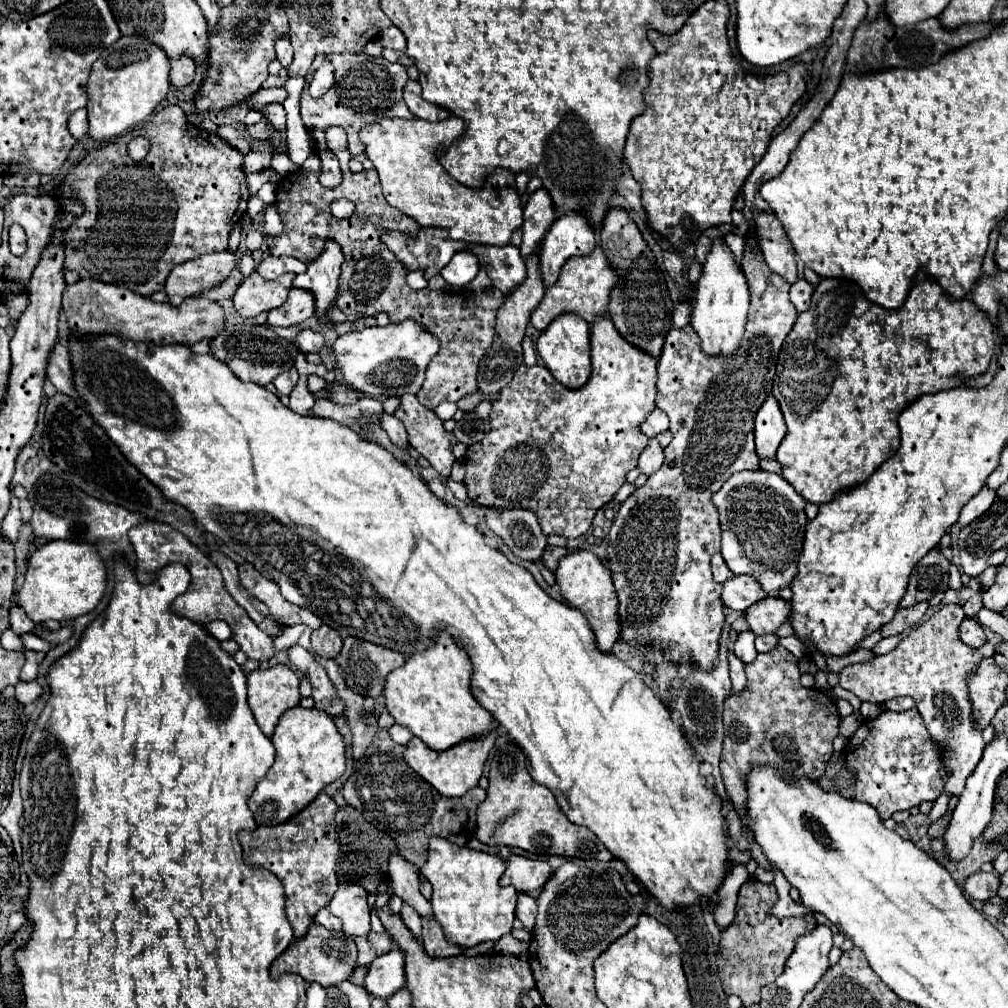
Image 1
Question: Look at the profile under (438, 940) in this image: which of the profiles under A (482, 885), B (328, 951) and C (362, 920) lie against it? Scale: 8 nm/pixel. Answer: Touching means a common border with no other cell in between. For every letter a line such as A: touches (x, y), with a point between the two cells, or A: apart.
A: touches (445, 935)
B: apart
C: apart

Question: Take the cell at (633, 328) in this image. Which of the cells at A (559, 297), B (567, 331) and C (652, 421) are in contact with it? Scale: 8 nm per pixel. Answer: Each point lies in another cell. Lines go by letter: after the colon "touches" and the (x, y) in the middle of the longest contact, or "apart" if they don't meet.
A: touches (615, 272)
B: apart
C: apart

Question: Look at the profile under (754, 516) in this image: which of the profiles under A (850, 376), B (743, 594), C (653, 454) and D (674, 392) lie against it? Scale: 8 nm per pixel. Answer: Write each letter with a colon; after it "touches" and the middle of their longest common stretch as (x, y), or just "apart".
A: touches (793, 488)
B: touches (756, 579)
C: apart
D: touches (715, 505)

